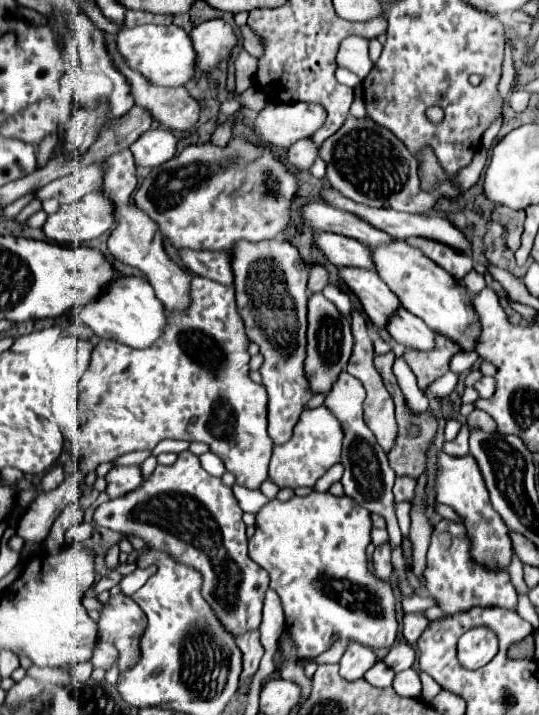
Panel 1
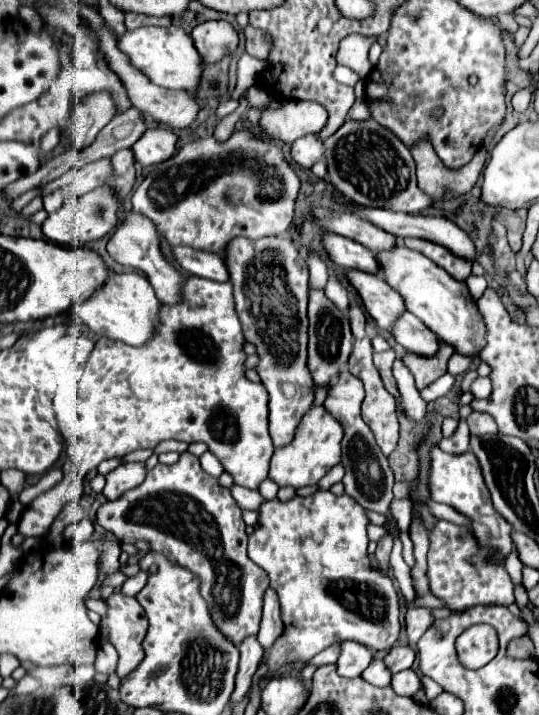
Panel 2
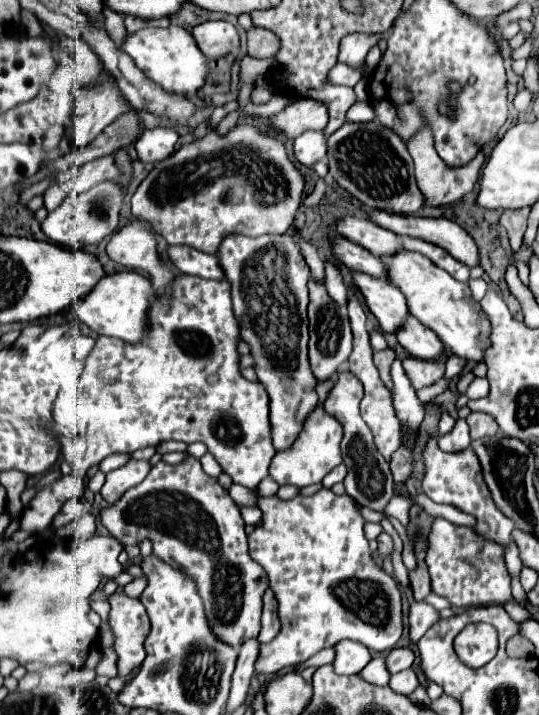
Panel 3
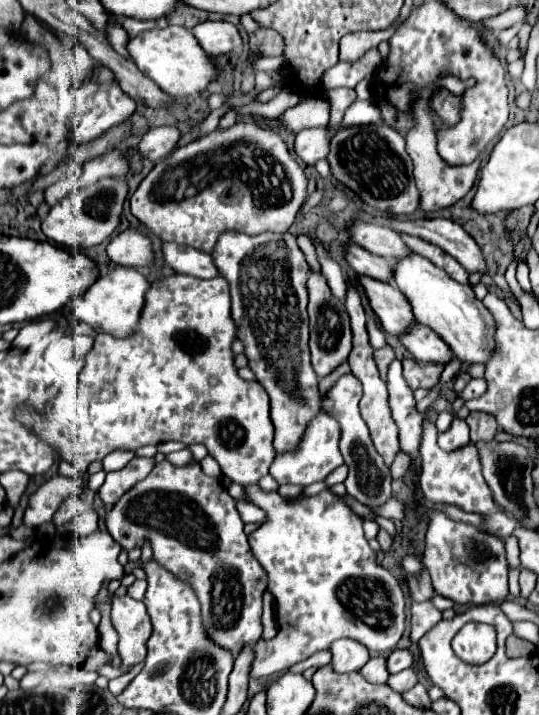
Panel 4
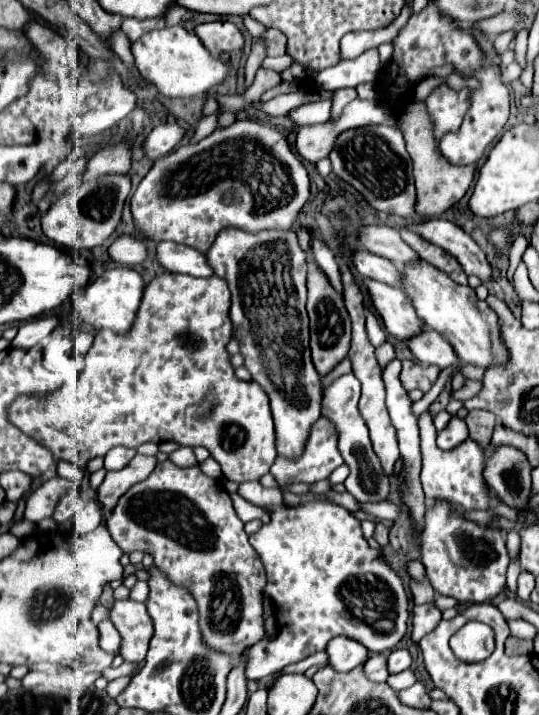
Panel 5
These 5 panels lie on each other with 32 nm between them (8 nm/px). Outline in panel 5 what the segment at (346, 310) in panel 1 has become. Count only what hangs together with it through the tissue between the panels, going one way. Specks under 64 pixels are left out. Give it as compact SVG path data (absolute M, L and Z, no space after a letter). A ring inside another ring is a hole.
M312 238L312 252L314 252L314 258L320 266L320 270L328 276L332 288L342 294L342 282L340 282L340 264L336 262L334 254L330 252L330 248L326 246L326 242L322 242L320 238Z

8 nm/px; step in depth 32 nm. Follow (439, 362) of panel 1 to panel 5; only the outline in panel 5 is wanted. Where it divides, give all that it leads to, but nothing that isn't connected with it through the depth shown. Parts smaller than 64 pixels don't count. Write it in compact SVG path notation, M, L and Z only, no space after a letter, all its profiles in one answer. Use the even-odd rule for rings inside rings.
M402 360L400 378L404 380L404 386L408 390L420 388L422 392L428 392L434 386L438 374L440 374L440 368L436 368L436 366L420 366L412 360Z

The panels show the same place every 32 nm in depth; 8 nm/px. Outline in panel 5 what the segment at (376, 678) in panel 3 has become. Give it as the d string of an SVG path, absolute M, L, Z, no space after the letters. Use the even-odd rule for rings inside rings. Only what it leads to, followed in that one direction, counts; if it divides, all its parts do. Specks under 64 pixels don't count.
M374 654L364 664L364 674L372 682L386 682L388 670L386 670L386 654Z

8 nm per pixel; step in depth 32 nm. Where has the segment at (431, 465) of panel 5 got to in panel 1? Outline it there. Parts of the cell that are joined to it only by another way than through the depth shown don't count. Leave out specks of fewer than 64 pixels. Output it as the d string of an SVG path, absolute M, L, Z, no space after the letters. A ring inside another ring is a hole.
M448 454L438 456L438 488L436 488L436 500L442 504L448 504L454 508L454 512L462 518L468 540L470 540L470 558L484 568L490 570L506 570L512 560L512 544L508 540L508 526L500 520L500 516L494 512L488 490L484 486L480 468L472 456L464 458L452 458Z

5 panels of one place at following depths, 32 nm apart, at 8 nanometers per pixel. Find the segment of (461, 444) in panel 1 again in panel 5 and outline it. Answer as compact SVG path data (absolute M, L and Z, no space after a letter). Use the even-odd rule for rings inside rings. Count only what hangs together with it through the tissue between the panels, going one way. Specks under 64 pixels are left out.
M452 416L450 424L438 432L438 448L442 450L450 450L450 448L456 448L460 444L464 444L468 440L468 426L464 420Z

